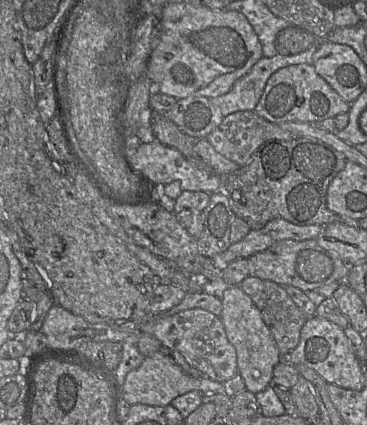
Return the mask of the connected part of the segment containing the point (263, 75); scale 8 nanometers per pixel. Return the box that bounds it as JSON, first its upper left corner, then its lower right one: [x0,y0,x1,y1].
[209,40,323,117]

